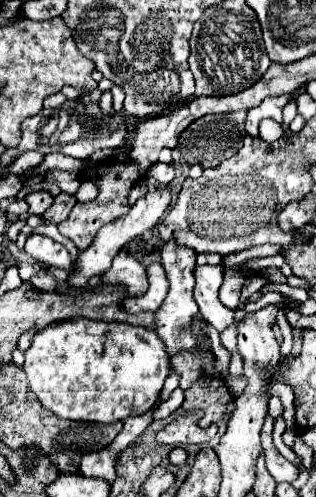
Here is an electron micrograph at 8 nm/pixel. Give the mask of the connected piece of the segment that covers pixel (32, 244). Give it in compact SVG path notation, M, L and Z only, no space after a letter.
M28 236L26 244L24 244L24 252L50 266L58 266L64 270L72 268L72 258L70 258L68 250L48 236Z

